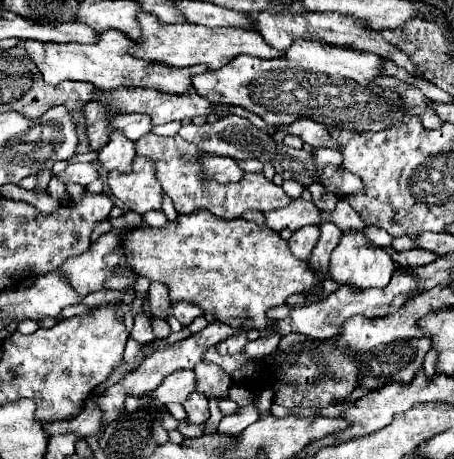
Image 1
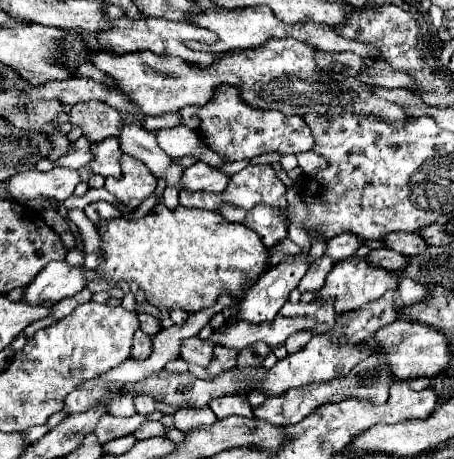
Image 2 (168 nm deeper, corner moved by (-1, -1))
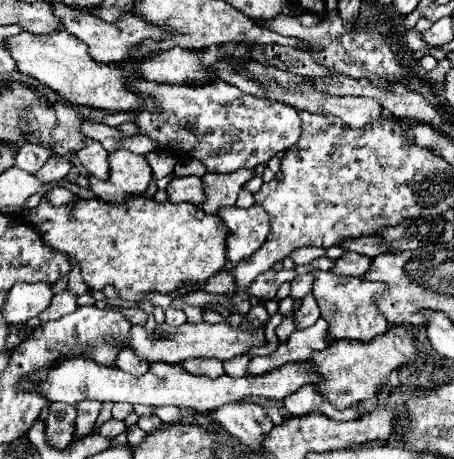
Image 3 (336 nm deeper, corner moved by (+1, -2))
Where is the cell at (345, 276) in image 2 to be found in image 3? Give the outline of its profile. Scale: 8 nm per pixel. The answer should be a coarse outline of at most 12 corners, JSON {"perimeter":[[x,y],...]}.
{"perimeter":[[314,273],[332,341],[388,331],[374,299],[386,285]]}

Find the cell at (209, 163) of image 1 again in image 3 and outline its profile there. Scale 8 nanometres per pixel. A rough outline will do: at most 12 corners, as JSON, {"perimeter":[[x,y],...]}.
{"perimeter":[[200,177],[172,179],[168,201],[200,205],[206,199]]}

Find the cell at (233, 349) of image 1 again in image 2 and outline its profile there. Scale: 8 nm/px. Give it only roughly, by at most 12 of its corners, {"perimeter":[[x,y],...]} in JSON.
{"perimeter":[[214,346],[208,372],[218,376],[236,366],[238,352]]}

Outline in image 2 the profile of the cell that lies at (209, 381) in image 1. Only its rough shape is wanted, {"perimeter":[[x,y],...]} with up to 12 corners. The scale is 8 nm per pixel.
{"perimeter":[[242,392],[210,400],[218,418],[252,418],[252,406]]}

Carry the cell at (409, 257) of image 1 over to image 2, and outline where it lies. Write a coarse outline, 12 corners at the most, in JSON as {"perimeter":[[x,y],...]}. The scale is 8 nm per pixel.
{"perimeter":[[390,248],[372,250],[366,260],[374,266],[400,272],[408,258]]}

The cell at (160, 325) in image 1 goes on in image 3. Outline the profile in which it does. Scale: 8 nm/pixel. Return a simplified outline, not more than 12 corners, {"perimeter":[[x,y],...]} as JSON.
{"perimeter":[[140,307],[122,309],[132,325],[146,325],[146,311]]}

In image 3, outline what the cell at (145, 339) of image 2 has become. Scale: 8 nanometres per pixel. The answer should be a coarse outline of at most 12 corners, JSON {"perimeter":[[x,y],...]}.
{"perimeter":[[122,349],[114,365],[130,375],[142,377],[148,363],[132,349]]}

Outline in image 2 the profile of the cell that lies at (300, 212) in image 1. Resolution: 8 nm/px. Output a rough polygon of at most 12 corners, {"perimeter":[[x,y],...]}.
{"perimeter":[[266,204],[248,210],[244,226],[266,248],[288,234],[288,218]]}

